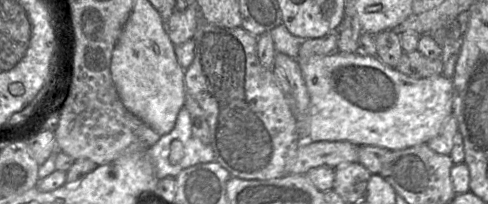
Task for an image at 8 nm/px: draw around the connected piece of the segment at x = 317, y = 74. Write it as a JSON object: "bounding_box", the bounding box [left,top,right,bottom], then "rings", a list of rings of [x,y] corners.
{"bounding_box":[300,52,454,150],"rings":[[[334,52],[326,56],[311,57],[307,62],[300,62],[300,68],[310,97],[309,107],[309,140],[319,141],[348,141],[357,146],[377,146],[387,150],[403,150],[420,144],[427,144],[435,138],[443,128],[446,120],[453,114],[454,85],[452,79],[441,75],[428,78],[410,78],[394,68],[385,65],[377,56],[360,56],[356,53]]]}

